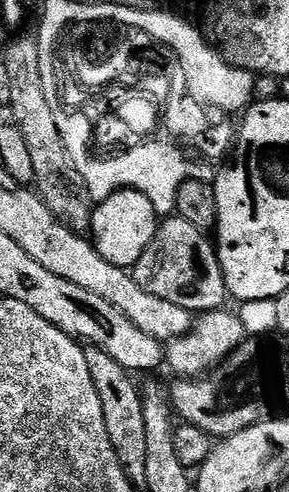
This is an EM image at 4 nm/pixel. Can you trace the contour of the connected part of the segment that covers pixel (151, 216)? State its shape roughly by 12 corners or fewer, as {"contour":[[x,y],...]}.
{"contour":[[147,195],[95,206],[89,234],[104,261],[132,269],[159,222]]}

